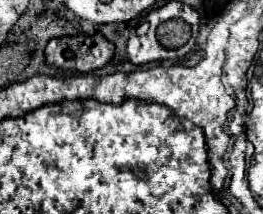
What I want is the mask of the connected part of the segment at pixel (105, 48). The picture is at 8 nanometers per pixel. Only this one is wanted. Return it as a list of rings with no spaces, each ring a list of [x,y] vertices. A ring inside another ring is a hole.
[[[97,34],[97,40],[93,38],[93,44],[91,36],[63,36],[53,38],[45,48],[49,66],[83,74],[105,66],[113,58],[113,54],[113,42],[109,42],[101,34]]]

